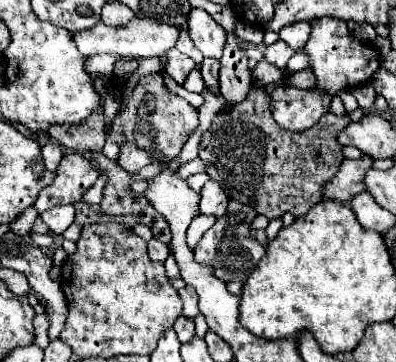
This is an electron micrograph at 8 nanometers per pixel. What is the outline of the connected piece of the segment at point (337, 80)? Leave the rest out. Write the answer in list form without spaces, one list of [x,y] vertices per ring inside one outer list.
[[[320,17],[312,21],[312,33],[302,53],[310,57],[310,69],[316,75],[316,85],[312,89],[278,85],[272,91],[272,115],[276,123],[286,131],[306,131],[314,127],[318,119],[328,113],[328,105],[332,103],[334,95],[338,95],[342,89],[352,89],[360,83],[370,81],[380,67],[380,53],[370,43],[358,41],[348,31],[346,21],[340,21],[336,17]]]

